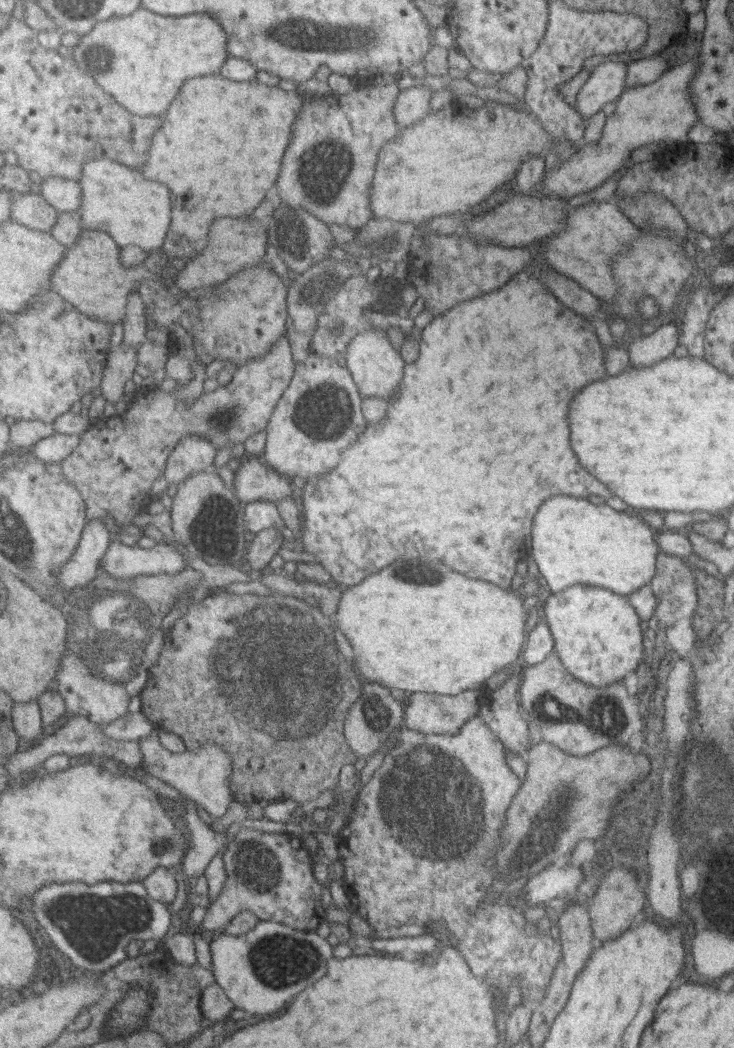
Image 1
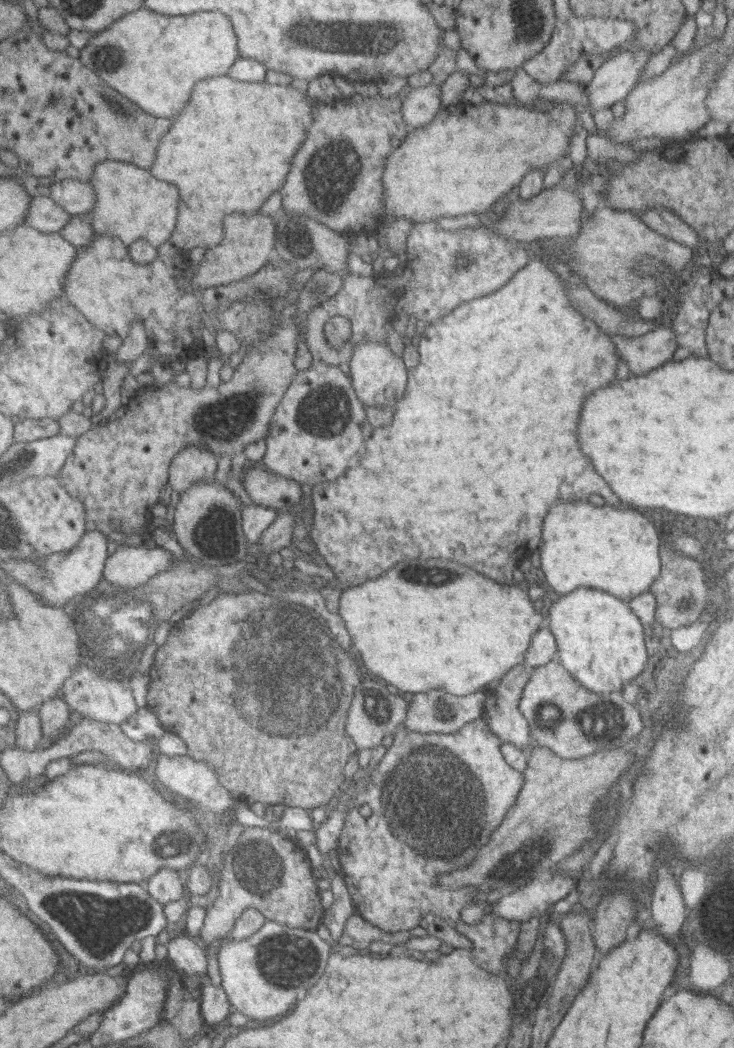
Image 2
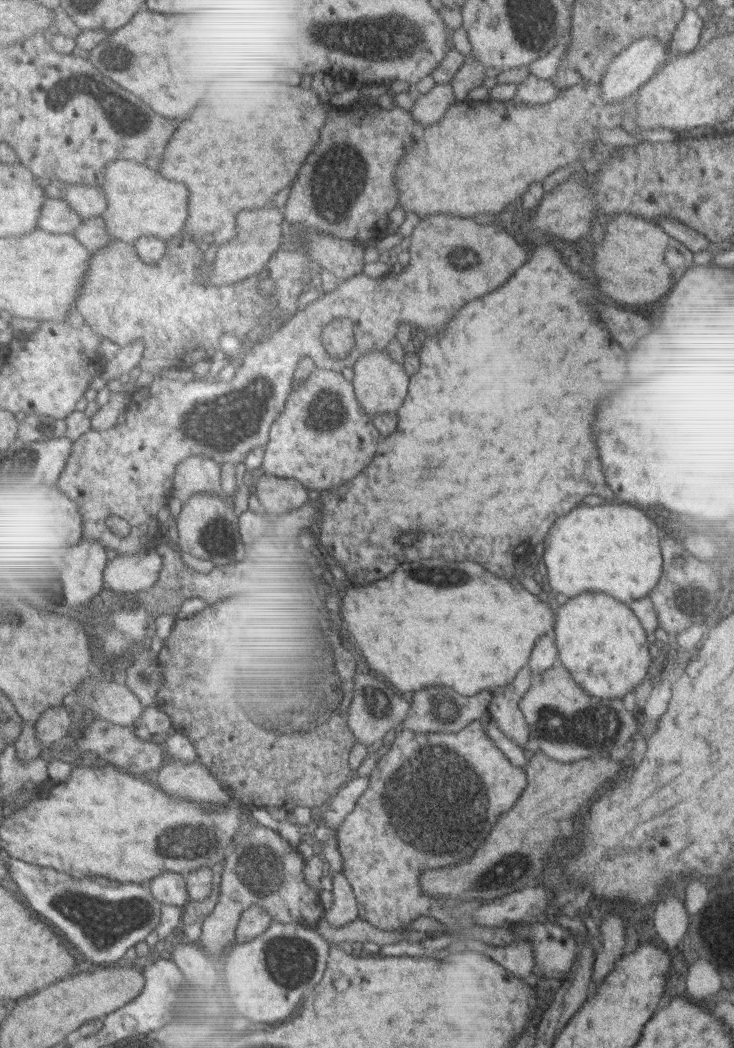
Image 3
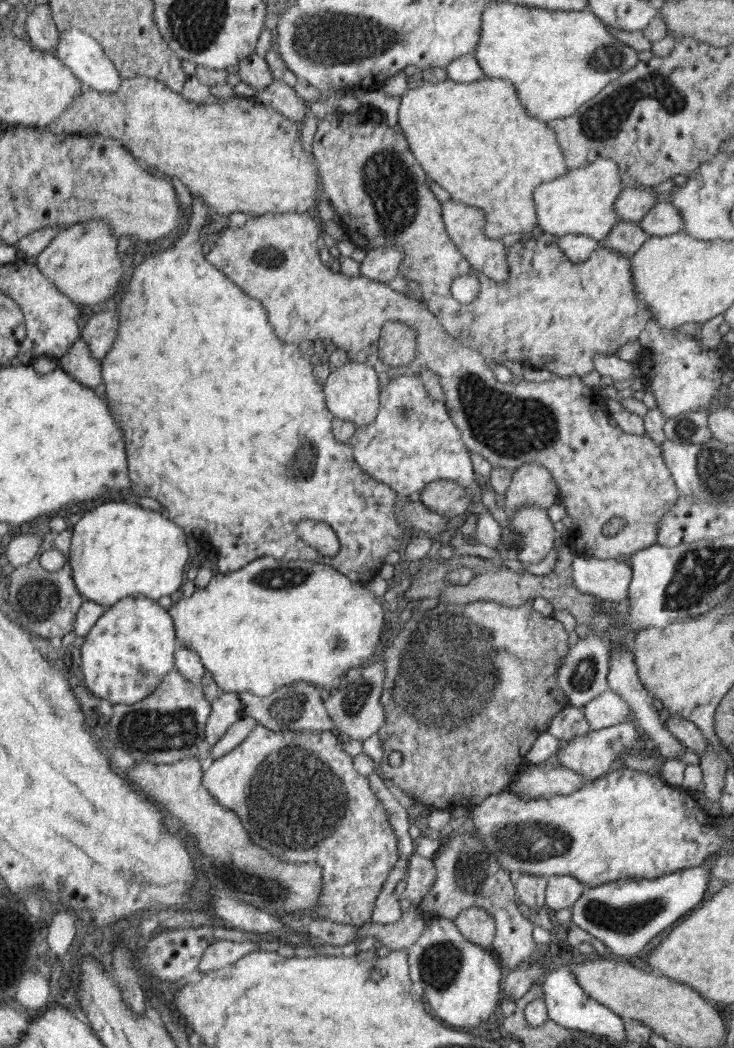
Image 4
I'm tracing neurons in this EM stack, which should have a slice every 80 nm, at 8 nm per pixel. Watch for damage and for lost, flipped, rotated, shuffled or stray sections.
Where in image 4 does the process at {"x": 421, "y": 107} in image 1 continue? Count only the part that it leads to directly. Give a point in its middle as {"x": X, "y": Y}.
{"x": 280, "y": 97}

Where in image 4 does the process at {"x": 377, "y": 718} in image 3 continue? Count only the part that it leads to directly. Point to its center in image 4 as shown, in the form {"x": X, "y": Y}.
{"x": 355, "y": 709}

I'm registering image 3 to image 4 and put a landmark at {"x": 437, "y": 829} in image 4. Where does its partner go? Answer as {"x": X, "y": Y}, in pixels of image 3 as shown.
{"x": 296, "y": 829}

